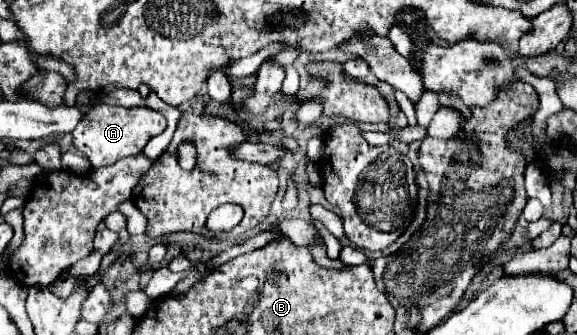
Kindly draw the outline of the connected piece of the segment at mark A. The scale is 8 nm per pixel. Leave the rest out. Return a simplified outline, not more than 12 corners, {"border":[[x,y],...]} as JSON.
{"border":[[100,105],[72,131],[92,167],[142,153],[166,119]]}

